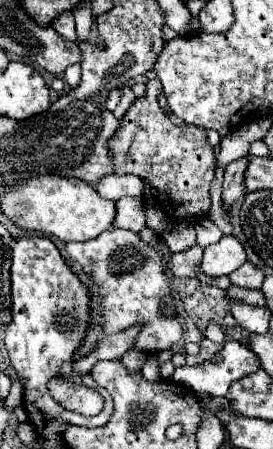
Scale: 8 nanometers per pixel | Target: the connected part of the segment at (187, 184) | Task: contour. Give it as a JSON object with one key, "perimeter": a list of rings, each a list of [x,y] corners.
{"perimeter":[[[157,79],[149,81],[145,95],[137,97],[119,121],[119,129],[107,145],[113,159],[113,173],[145,179],[159,193],[157,201],[169,221],[197,221],[211,209],[209,187],[215,173],[215,155],[203,127],[177,127],[171,123],[157,103],[161,89]]]}

